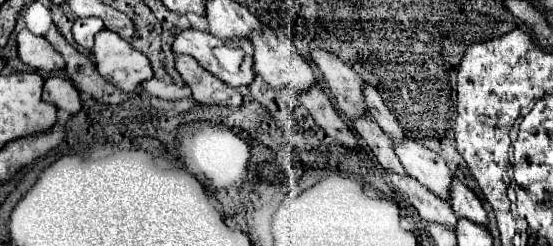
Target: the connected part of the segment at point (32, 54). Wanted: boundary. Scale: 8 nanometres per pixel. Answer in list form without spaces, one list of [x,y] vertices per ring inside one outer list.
[[[27,28],[19,32],[17,48],[19,48],[21,62],[35,68],[35,70],[51,72],[51,70],[63,70],[65,68],[63,56],[45,38],[31,34]]]

